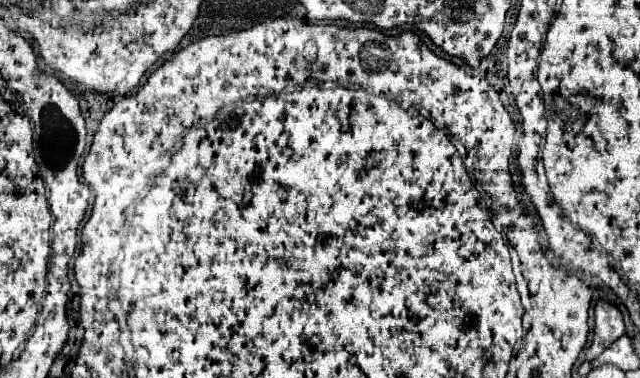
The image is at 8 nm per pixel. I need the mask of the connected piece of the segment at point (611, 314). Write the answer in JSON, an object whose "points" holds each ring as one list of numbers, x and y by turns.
{"points":[[596,301,594,339,592,339,592,345,586,351,586,357,596,359,604,349,608,349,622,335,624,335,622,313,608,301]]}

